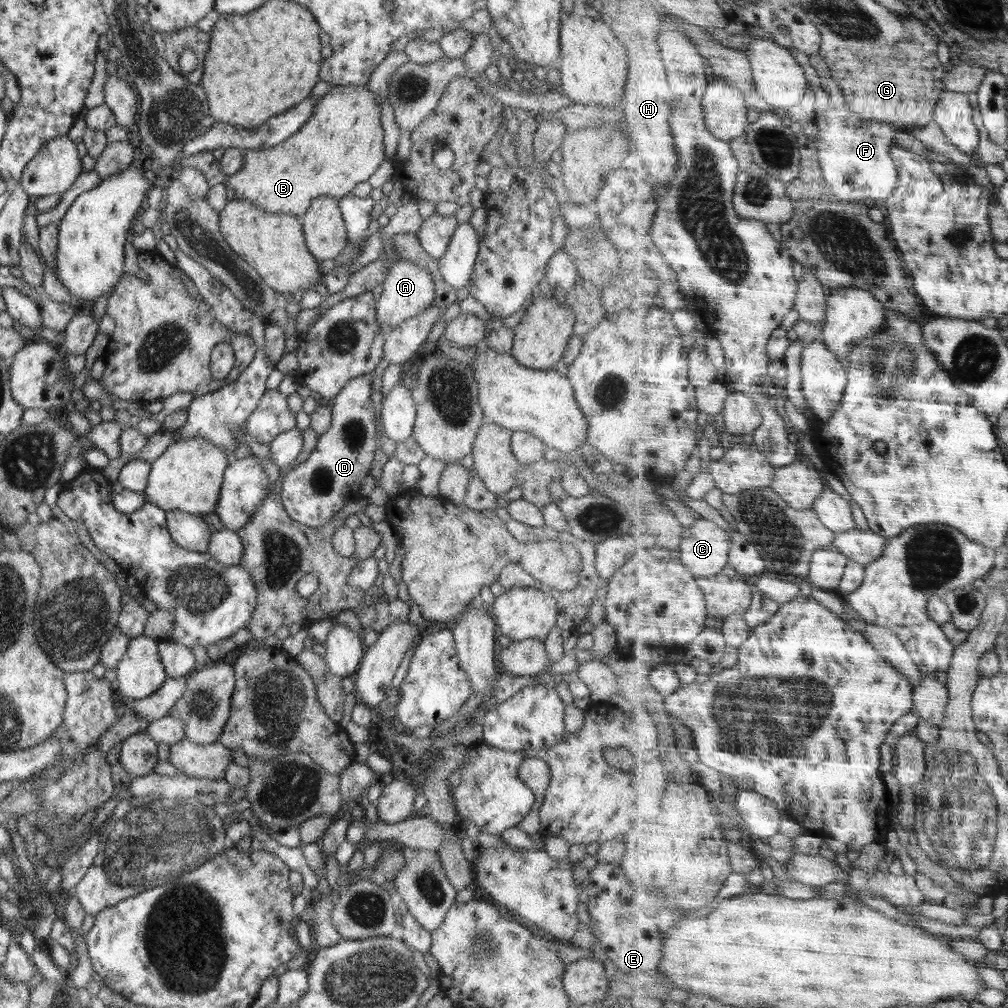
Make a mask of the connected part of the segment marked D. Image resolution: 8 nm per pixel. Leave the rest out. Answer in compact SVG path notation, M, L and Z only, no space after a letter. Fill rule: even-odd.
M374 373L363 374L349 380L342 388L341 392L329 401L332 409L332 424L330 428L319 436L316 448L312 450L307 461L296 465L290 472L285 474L282 482L281 502L292 520L305 524L310 528L318 528L332 520L336 514L347 503L352 503L364 498L360 495L363 488L364 478L370 474L374 455L376 454L378 438L376 429L376 414L372 407L371 384Z

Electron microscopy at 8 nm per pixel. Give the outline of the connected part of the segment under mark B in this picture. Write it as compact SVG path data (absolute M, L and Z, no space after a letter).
M334 85L314 107L312 116L284 142L272 148L244 150L244 166L230 175L226 186L232 197L240 200L250 200L259 209L269 213L294 214L300 218L309 207L311 200L320 196L330 196L341 199L351 195L356 184L366 182L382 160L384 155L384 130L380 123L381 104L377 95L370 92L366 86Z

